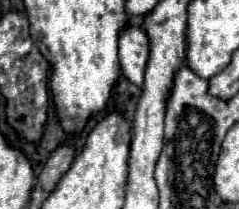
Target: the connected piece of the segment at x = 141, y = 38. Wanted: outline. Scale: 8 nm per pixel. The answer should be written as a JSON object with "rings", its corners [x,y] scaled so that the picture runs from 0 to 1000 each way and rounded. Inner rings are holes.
{"rings":[[[531,120],[498,158],[498,311],[506,349],[573,416],[598,407],[598,340],[623,273],[623,187],[582,129]]]}

